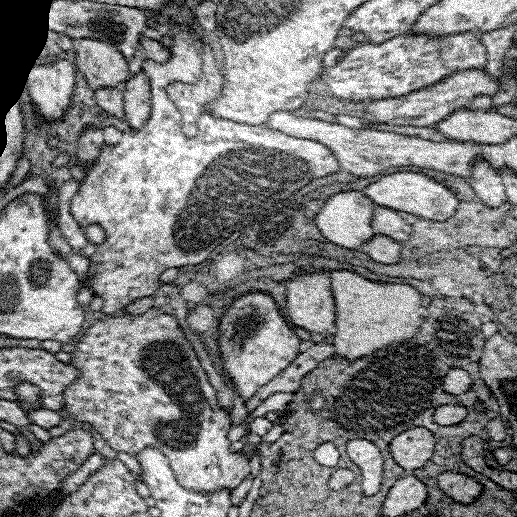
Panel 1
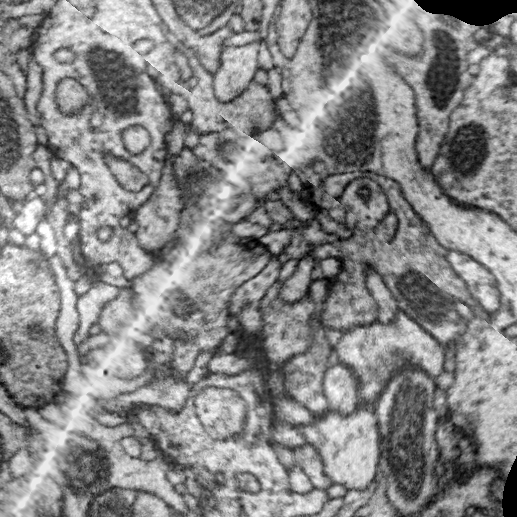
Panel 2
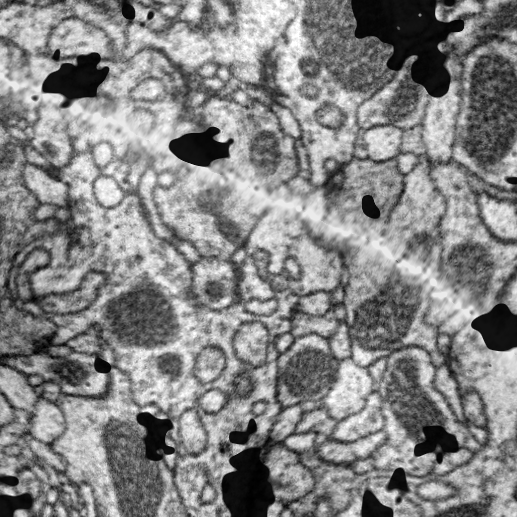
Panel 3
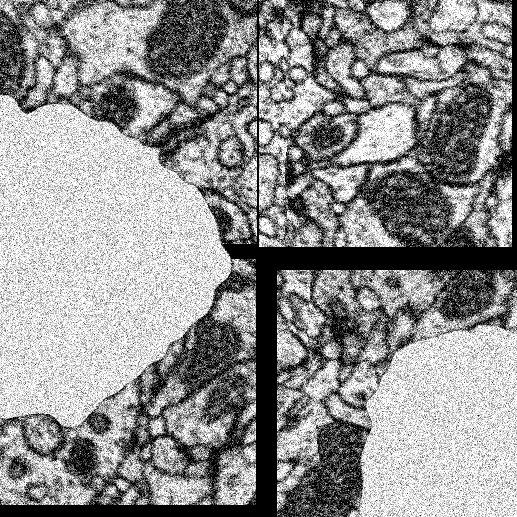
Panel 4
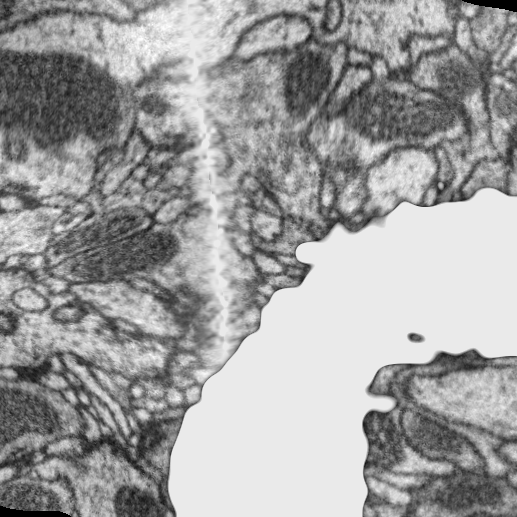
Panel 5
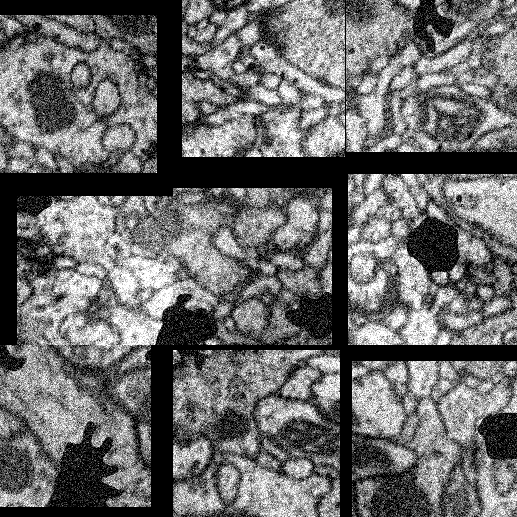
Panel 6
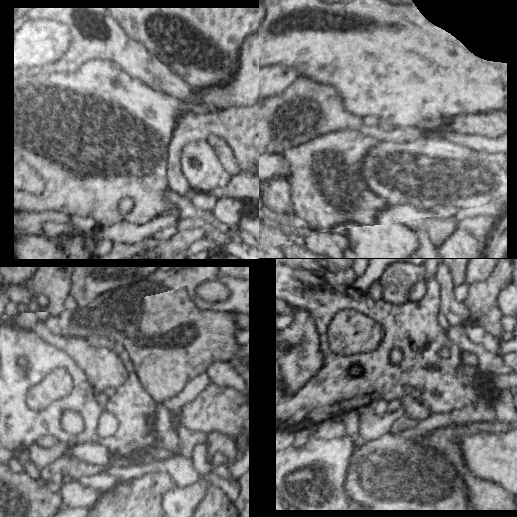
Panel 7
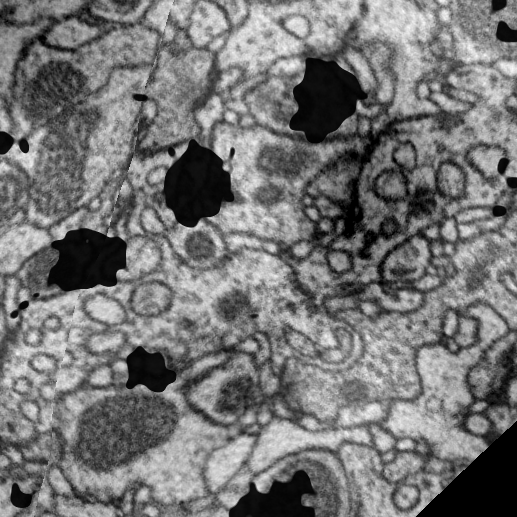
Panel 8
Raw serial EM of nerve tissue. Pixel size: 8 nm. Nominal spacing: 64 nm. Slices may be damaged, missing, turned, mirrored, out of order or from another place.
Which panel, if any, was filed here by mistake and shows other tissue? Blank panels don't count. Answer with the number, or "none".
1

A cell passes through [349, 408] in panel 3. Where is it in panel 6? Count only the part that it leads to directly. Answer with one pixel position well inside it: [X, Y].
[365, 405]

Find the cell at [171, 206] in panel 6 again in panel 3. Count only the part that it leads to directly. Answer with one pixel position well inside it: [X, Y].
[213, 209]

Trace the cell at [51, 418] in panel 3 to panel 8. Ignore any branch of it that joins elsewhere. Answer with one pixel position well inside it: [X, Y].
[224, 464]

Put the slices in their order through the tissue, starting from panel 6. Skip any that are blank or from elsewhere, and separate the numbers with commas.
6, 5, 2, 7, 4, 8, 3

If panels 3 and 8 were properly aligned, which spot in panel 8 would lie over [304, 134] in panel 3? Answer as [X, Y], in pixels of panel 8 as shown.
[272, 65]

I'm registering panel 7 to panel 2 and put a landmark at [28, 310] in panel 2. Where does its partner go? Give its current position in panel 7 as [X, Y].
[159, 506]

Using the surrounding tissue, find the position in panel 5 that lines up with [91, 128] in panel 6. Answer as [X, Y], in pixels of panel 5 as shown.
[1, 298]

